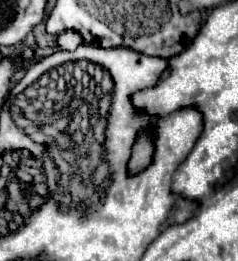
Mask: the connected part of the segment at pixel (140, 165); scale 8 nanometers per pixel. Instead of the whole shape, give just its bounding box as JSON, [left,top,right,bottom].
[130,137,154,173]

